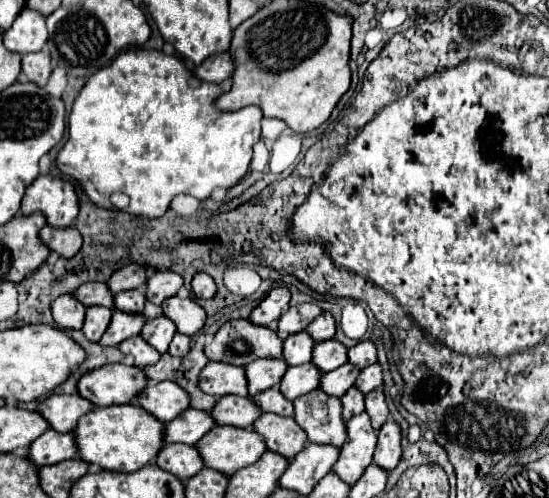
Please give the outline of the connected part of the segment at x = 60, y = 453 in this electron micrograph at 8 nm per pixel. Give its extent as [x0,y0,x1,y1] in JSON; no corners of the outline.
[27,429,79,467]

